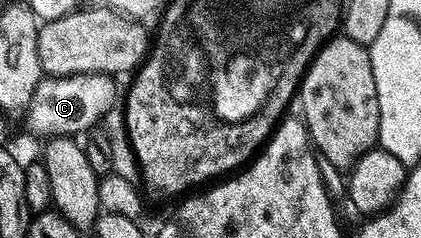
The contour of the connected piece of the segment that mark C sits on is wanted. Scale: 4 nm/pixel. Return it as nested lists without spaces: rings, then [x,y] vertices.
[[[72,73],[69,77],[45,76],[37,84],[30,99],[26,115],[28,129],[40,139],[49,137],[72,137],[84,133],[96,125],[112,109],[116,101],[116,85],[106,73]]]

